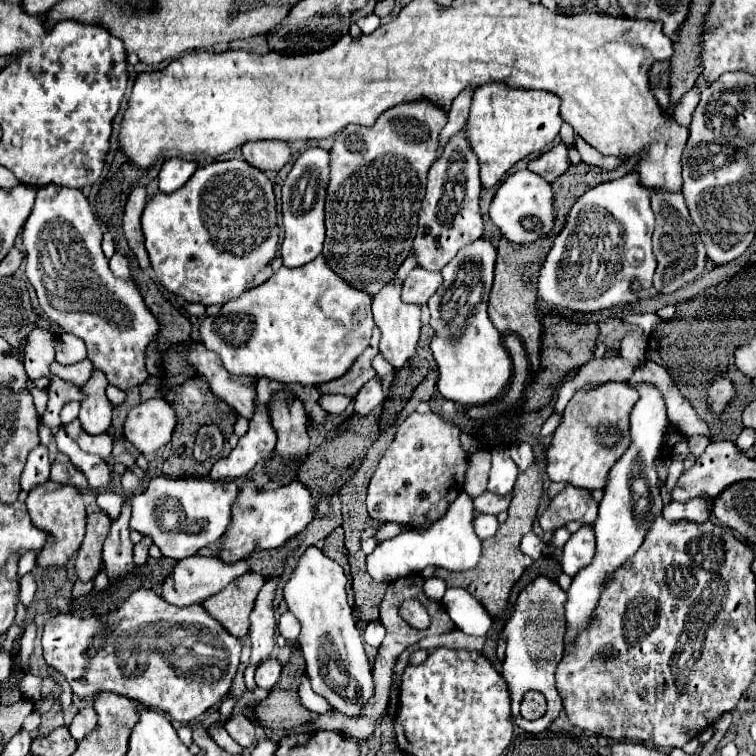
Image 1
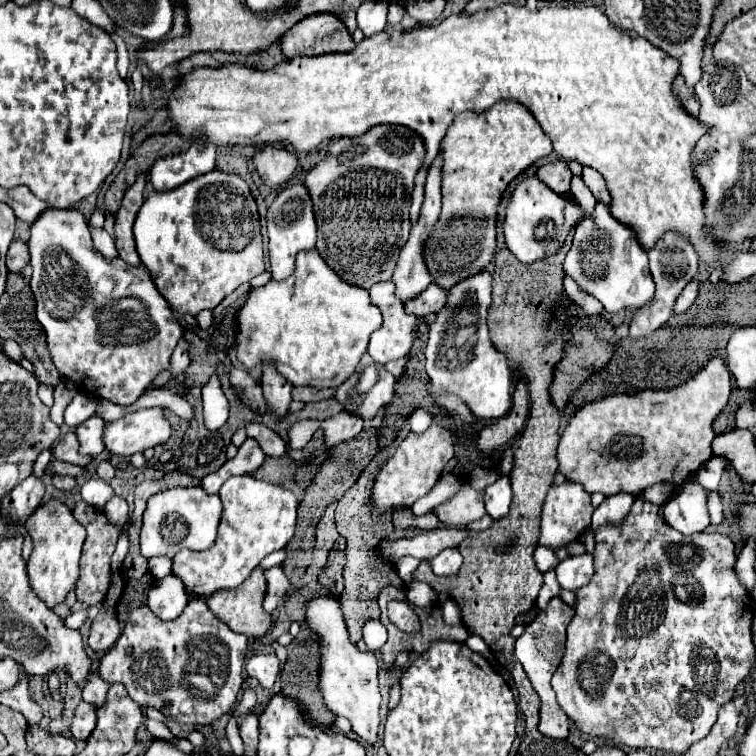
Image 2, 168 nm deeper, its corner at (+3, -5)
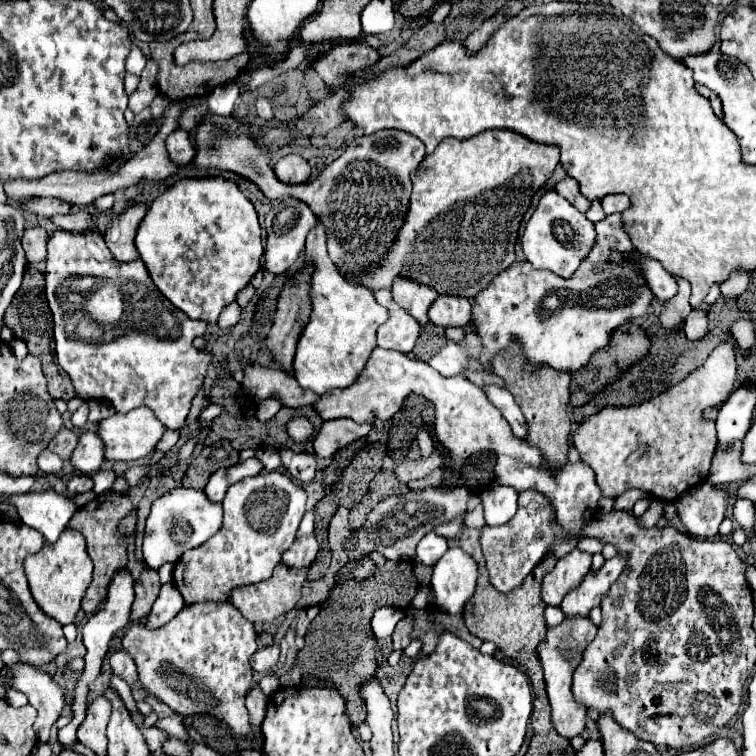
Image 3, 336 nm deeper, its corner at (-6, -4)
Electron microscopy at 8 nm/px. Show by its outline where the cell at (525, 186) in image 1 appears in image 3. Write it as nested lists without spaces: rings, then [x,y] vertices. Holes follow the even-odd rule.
[[[552,190],[542,196],[536,212],[526,224],[522,234],[522,250],[526,260],[534,268],[544,268],[554,272],[556,276],[570,278],[578,270],[578,266],[586,260],[588,252],[594,246],[594,240],[596,240],[594,224],[582,212],[578,212],[568,200],[564,200]]]

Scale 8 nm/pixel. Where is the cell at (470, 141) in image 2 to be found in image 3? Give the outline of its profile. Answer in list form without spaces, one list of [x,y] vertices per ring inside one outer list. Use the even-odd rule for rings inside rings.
[[[490,130],[472,136],[470,140],[444,140],[434,154],[422,160],[418,172],[414,172],[406,224],[398,230],[398,240],[394,242],[394,248],[386,252],[382,268],[372,272],[362,284],[374,292],[392,288],[394,278],[408,278],[426,284],[440,294],[474,298],[474,294],[484,290],[498,272],[514,262],[514,246],[522,218],[530,208],[532,196],[552,178],[558,158],[560,152],[556,146],[534,144],[510,130]]]

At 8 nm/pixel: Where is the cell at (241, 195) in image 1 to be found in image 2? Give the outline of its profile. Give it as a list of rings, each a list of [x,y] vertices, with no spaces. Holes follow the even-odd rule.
[[[213,169],[173,191],[151,193],[137,213],[133,233],[137,253],[143,265],[149,269],[153,283],[167,299],[171,309],[179,315],[191,313],[195,317],[203,309],[215,309],[241,283],[247,283],[265,271],[257,201],[251,195],[249,185],[239,175]]]

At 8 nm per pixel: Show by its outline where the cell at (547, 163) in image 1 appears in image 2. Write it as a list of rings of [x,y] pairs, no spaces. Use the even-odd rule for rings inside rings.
[[[561,159],[551,161],[551,163],[537,169],[537,179],[541,179],[549,189],[553,189],[559,195],[569,193],[571,177],[573,177],[573,173],[569,171],[565,161],[561,161]]]

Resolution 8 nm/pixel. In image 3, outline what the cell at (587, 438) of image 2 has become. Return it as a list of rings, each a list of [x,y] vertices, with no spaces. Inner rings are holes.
[[[722,342],[708,356],[702,368],[692,372],[686,380],[672,386],[670,390],[658,394],[656,398],[630,406],[630,408],[608,406],[608,408],[602,408],[598,414],[586,418],[580,424],[580,428],[574,432],[572,442],[576,450],[580,452],[580,460],[594,470],[596,484],[600,486],[602,496],[618,498],[622,492],[630,488],[638,488],[638,490],[648,492],[654,498],[674,502],[692,486],[702,484],[708,478],[710,460],[718,444],[714,422],[704,418],[704,410],[710,406],[722,404],[728,398],[728,394],[734,390],[734,380],[736,380],[734,346],[730,342]]]

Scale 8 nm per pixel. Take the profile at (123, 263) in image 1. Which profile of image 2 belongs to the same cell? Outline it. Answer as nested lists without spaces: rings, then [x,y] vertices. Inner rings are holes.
[[[91,227],[91,233],[93,233],[93,243],[95,243],[97,251],[103,253],[103,257],[107,257],[107,259],[115,259],[117,249],[115,249],[115,243],[109,237],[109,233],[105,229],[93,229],[93,227]]]

